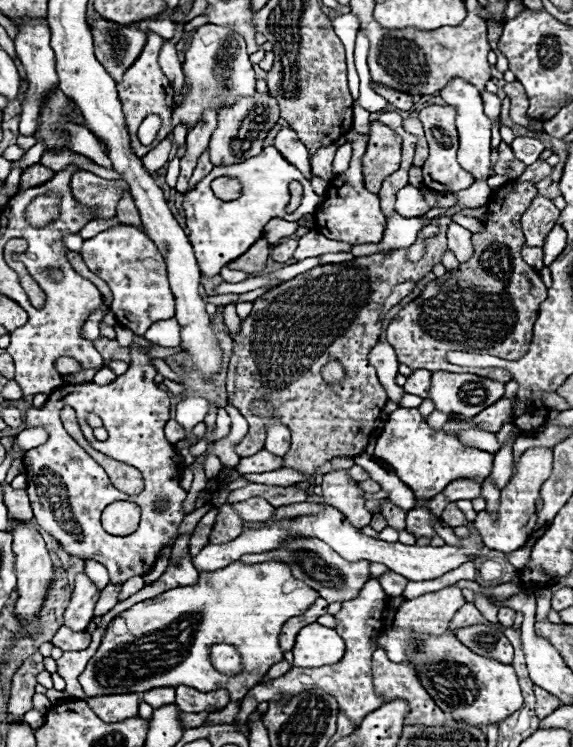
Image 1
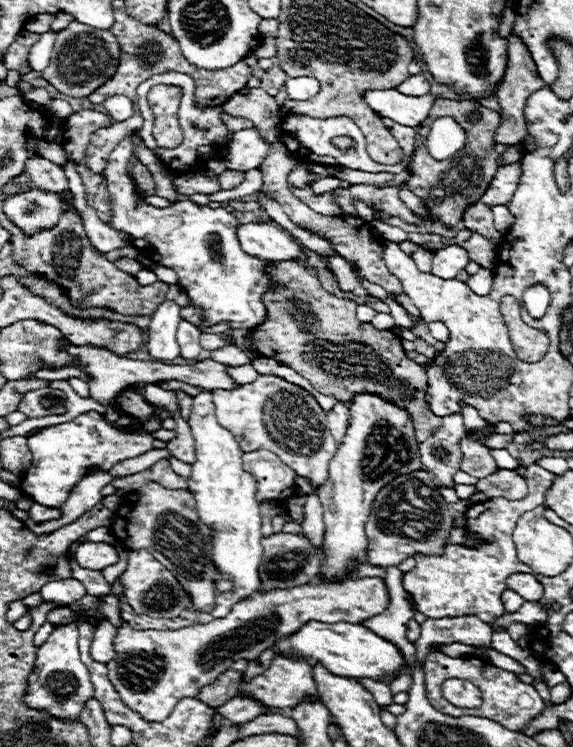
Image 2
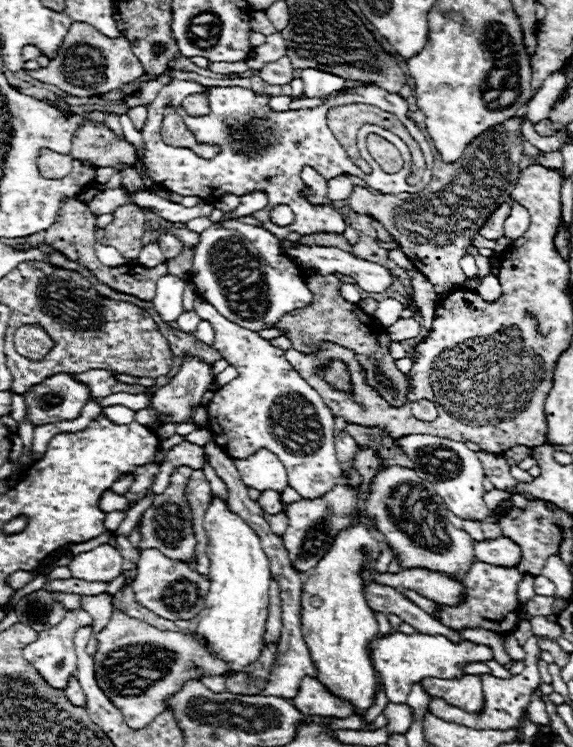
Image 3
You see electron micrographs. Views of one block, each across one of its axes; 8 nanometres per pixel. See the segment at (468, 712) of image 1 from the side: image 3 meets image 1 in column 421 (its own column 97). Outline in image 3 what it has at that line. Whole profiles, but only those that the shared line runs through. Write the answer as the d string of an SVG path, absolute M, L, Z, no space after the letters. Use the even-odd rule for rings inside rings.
M114 610L108 626L96 634L98 650L92 656L96 680L104 694L122 710L130 728L140 730L148 726L158 714L166 710L166 700L176 694L188 680L202 676L220 676L228 662L208 652L208 642L194 634L158 630L146 622L134 620L120 610Z

